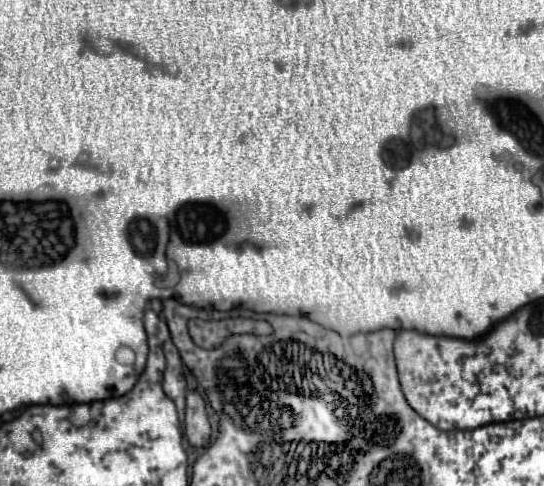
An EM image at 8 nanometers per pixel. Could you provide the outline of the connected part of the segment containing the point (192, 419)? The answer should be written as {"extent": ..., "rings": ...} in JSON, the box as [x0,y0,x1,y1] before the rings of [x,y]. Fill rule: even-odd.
{"extent":[185,393,211,447],"rings":[[[187,393],[187,411],[185,411],[185,437],[189,445],[201,447],[211,437],[211,425],[205,413],[205,401],[199,393]]]}

